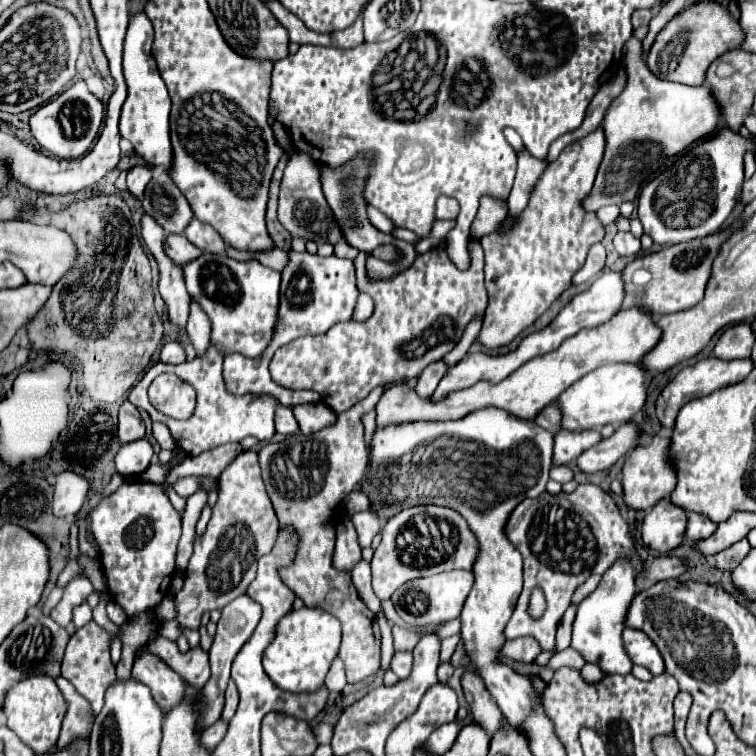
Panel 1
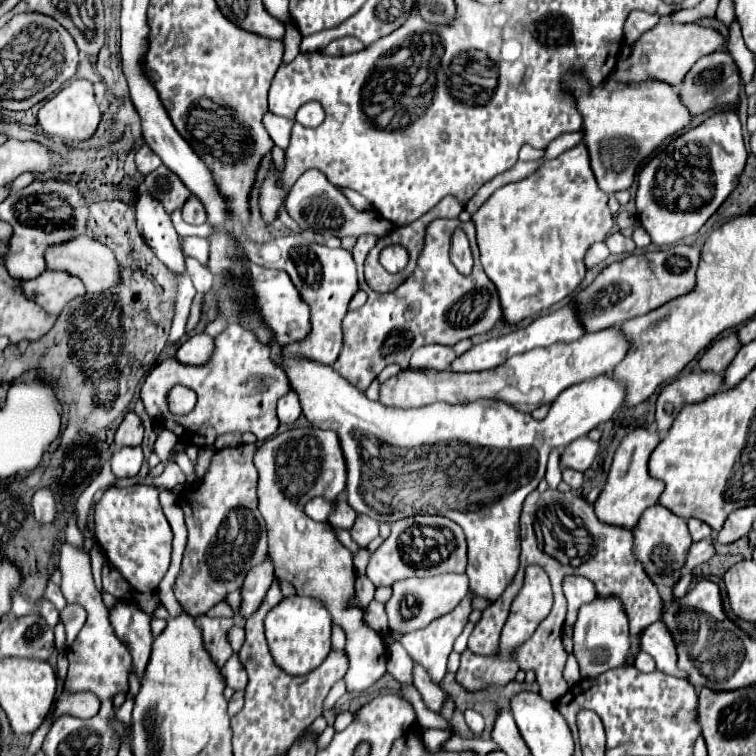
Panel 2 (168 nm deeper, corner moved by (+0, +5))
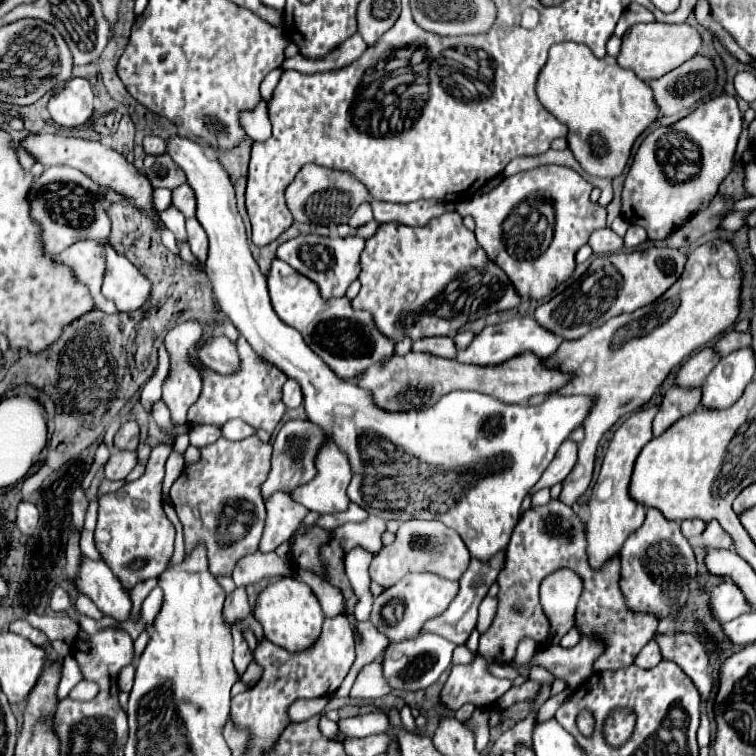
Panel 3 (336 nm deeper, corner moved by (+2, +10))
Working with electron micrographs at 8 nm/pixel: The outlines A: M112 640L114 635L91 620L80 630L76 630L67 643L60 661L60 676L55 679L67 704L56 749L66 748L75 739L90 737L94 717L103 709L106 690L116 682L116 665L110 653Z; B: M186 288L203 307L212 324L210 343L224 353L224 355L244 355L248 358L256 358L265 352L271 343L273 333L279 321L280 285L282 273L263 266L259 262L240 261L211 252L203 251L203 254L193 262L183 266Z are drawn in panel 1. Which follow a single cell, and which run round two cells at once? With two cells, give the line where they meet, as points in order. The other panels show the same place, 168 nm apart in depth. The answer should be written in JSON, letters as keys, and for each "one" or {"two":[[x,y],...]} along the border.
{"A":{"two":[[60,676],[62,675],[88,703],[94,716]]},"B":"one"}

